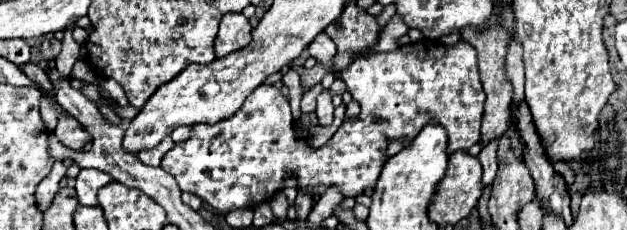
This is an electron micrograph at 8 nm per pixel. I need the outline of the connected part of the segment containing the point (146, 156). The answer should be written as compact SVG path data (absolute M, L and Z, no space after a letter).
M166 137L160 145L156 145L154 149L150 149L150 151L142 151L142 153L138 153L138 159L144 163L144 165L152 165L152 167L158 167L160 165L160 161L162 161L162 157L172 149L172 145L174 145L174 141L170 139L170 137Z

